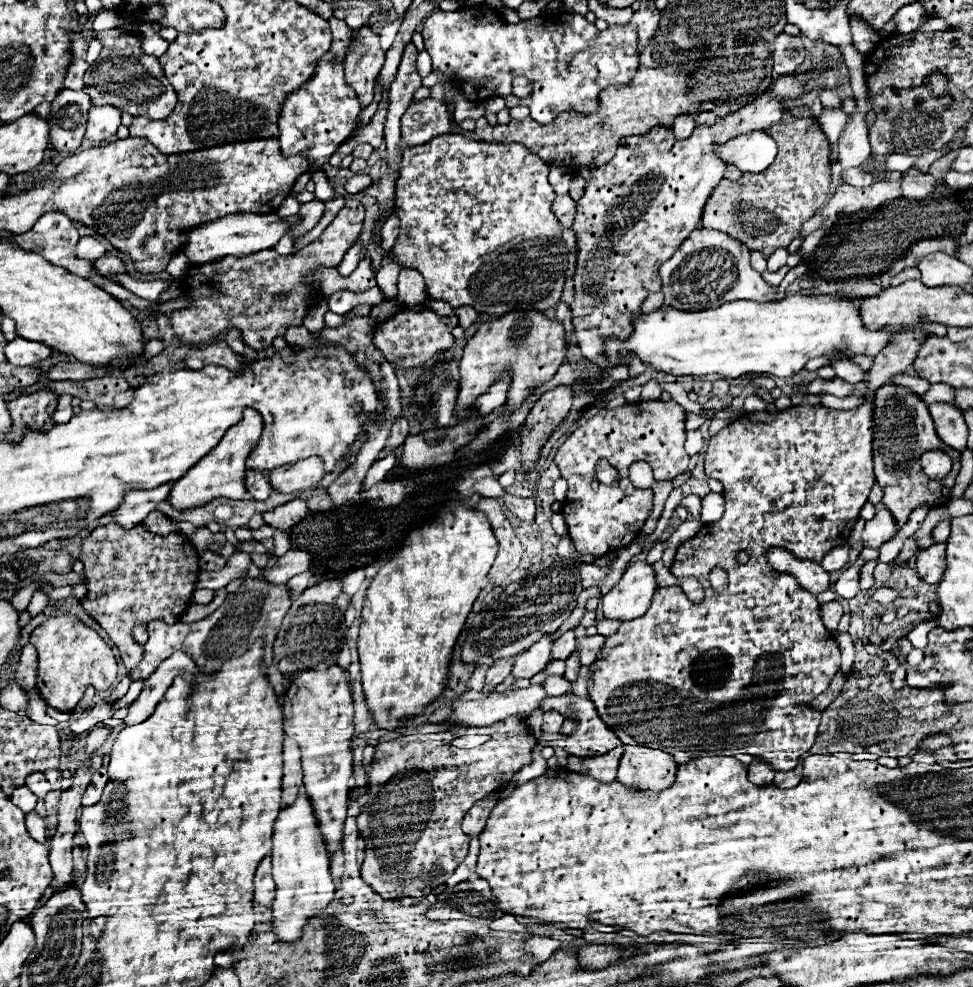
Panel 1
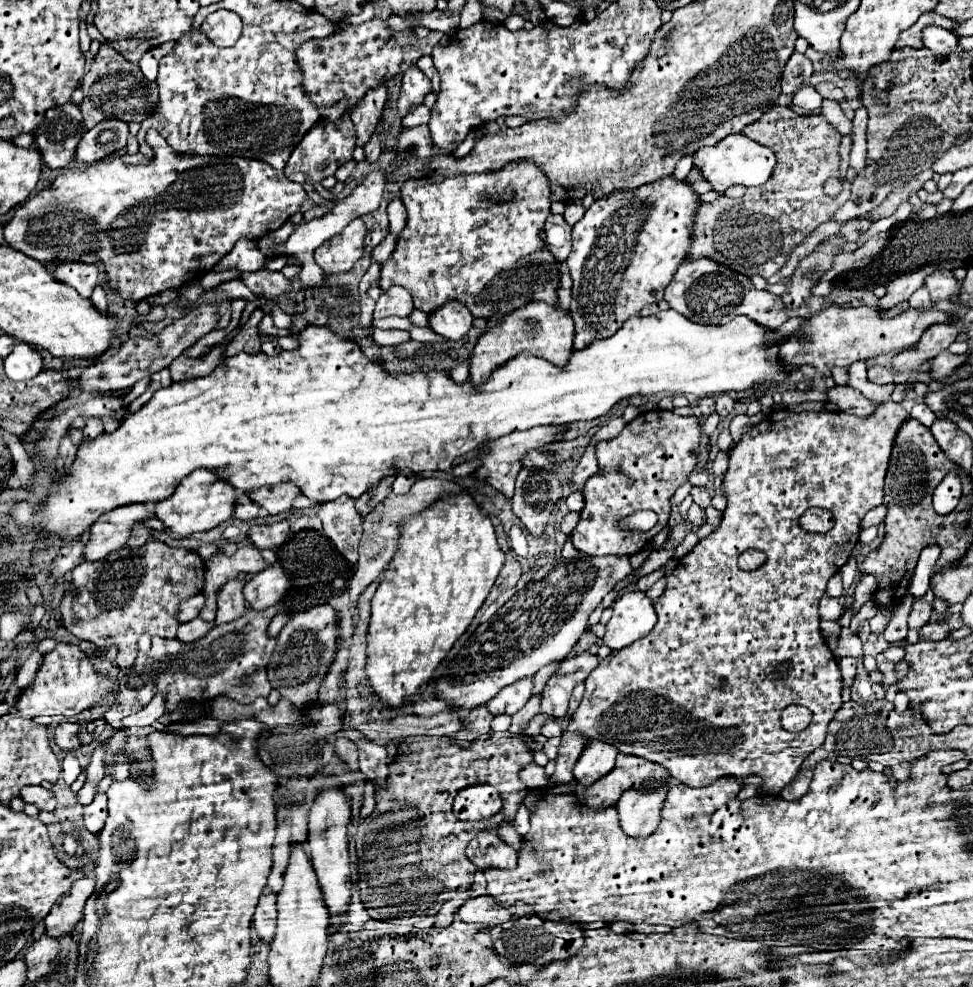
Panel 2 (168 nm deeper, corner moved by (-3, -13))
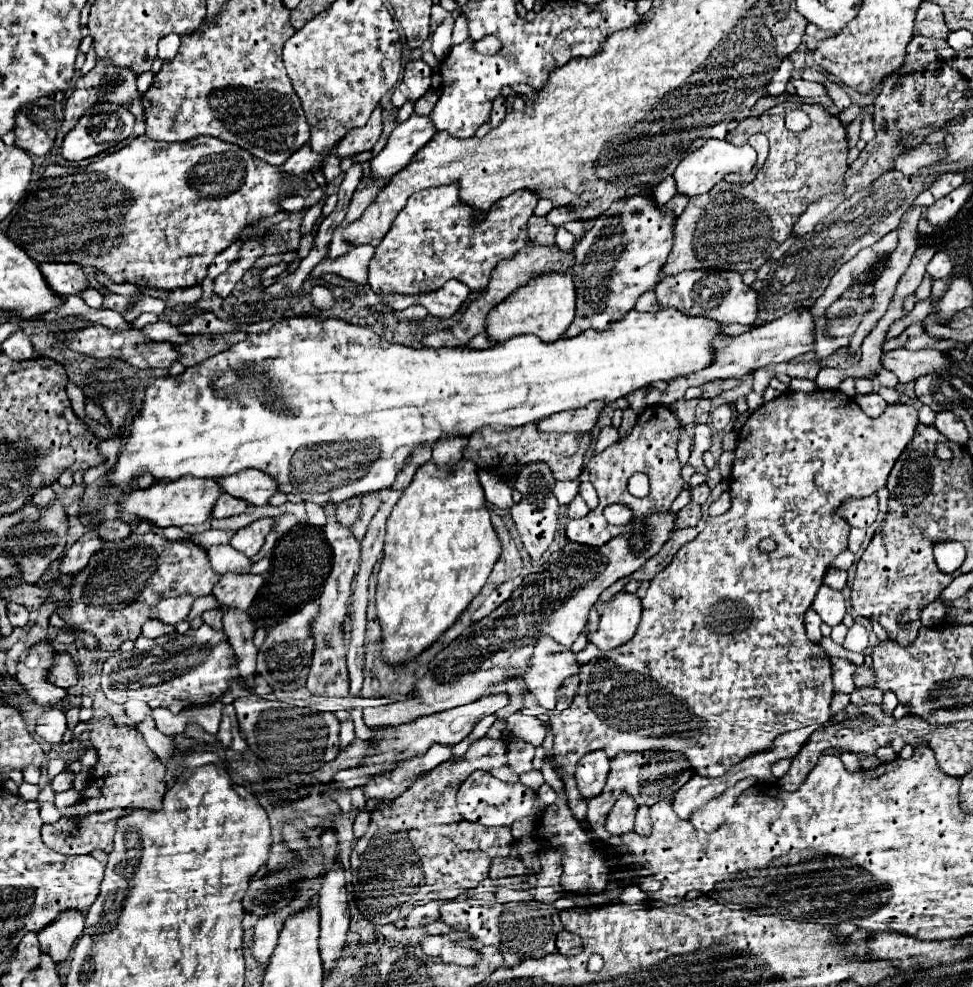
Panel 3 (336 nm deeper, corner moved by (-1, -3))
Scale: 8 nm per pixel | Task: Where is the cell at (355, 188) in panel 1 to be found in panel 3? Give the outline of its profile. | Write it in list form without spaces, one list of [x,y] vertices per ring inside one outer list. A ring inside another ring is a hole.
[[[413,113],[405,123],[393,129],[387,147],[371,159],[373,179],[389,179],[399,173],[403,167],[407,167],[411,157],[431,141],[435,133],[437,129],[433,129],[429,117]]]

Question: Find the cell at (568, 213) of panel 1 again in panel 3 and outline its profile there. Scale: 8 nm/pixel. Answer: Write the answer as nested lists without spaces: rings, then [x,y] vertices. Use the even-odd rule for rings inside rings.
[[[533,215],[527,223],[527,233],[533,243],[553,243],[555,241],[555,227],[547,223],[545,217]]]

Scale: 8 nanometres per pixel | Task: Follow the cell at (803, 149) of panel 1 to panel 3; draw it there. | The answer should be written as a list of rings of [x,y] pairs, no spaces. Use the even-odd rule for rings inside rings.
[[[779,103],[759,117],[739,121],[737,127],[727,133],[727,141],[743,145],[753,133],[763,133],[769,139],[769,157],[763,169],[759,169],[751,183],[721,181],[709,193],[689,199],[683,215],[675,221],[675,243],[663,275],[677,275],[685,269],[757,271],[767,263],[769,253],[789,239],[793,223],[809,203],[843,187],[849,151],[845,127],[837,117],[829,115],[823,105]],[[793,109],[803,109],[811,117],[811,125],[803,133],[791,133],[785,127],[785,113]]]

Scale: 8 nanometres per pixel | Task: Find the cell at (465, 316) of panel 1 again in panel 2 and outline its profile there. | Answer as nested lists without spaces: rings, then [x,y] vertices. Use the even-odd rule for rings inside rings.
[[[457,301],[445,303],[443,307],[439,307],[437,311],[433,311],[429,315],[429,327],[435,333],[439,333],[451,341],[463,339],[469,333],[471,323],[473,323],[471,313],[467,311],[465,305],[461,305]]]

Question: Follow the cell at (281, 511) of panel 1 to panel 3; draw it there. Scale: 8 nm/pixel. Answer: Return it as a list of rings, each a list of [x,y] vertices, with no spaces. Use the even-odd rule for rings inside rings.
[[[265,517],[265,519],[257,519],[251,525],[235,531],[235,535],[231,537],[231,547],[245,553],[247,557],[253,557],[255,553],[259,553],[261,545],[265,543],[267,533],[273,527],[273,519]]]

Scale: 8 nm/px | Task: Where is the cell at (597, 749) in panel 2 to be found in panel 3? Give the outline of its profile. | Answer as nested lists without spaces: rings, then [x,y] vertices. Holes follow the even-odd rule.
[[[605,751],[587,753],[579,761],[577,771],[575,771],[575,779],[581,791],[581,797],[583,799],[597,797],[597,793],[601,793],[601,789],[605,787],[607,773],[609,773],[609,759],[605,757]]]

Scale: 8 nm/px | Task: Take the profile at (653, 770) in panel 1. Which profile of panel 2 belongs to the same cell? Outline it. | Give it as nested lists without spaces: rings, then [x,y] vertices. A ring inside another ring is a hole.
[[[655,787],[655,791],[625,791],[615,805],[623,831],[631,837],[651,835],[659,825],[667,793],[669,787]]]

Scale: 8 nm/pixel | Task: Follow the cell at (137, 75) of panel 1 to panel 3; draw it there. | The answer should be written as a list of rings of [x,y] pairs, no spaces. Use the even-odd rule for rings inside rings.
[[[99,61],[85,77],[81,77],[75,83],[75,89],[71,91],[71,95],[67,97],[65,103],[65,117],[61,123],[61,129],[57,133],[57,147],[61,145],[63,137],[69,133],[69,129],[73,129],[73,125],[77,123],[77,119],[83,115],[85,109],[89,109],[89,105],[97,105],[97,103],[117,103],[117,105],[127,105],[133,103],[135,99],[139,99],[139,91],[137,91],[137,77],[129,71],[129,69],[119,69],[115,65],[111,65],[109,61]]]

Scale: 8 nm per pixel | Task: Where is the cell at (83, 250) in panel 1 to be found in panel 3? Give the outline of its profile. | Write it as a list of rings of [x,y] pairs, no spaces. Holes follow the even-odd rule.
[[[45,263],[39,265],[39,269],[49,289],[53,289],[59,297],[79,295],[79,291],[89,283],[87,273],[73,263]]]

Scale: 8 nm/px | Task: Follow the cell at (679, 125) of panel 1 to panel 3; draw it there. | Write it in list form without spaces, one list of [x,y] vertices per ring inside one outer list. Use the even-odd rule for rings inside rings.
[[[667,177],[667,181],[663,181],[661,185],[657,185],[651,191],[651,199],[653,199],[653,203],[657,207],[663,207],[673,195],[675,195],[675,181],[673,181],[673,177]]]

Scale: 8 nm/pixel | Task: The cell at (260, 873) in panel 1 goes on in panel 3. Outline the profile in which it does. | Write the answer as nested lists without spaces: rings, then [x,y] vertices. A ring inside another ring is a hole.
[[[273,915],[261,917],[253,931],[255,933],[253,933],[251,953],[253,953],[253,957],[257,959],[257,963],[261,967],[267,967],[269,965],[269,957],[273,955],[273,947],[277,945],[277,937],[279,937],[279,931],[275,927]]]

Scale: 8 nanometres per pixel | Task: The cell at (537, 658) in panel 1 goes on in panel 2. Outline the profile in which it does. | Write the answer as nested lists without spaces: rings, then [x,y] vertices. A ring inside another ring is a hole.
[[[519,679],[519,683],[513,683],[511,687],[499,691],[491,703],[487,703],[487,709],[497,715],[497,713],[507,713],[513,715],[517,713],[533,695],[533,679]]]

